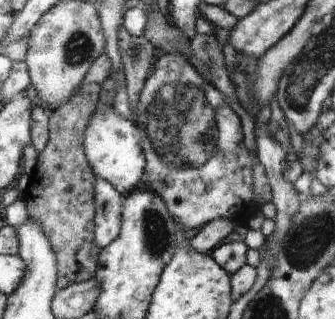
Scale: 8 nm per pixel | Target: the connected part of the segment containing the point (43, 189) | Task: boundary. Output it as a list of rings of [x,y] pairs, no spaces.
[[[82,83],[80,87],[68,102],[48,113],[49,139],[38,154],[34,175],[24,191],[29,219],[42,227],[54,247],[60,271],[58,289],[94,278],[102,250],[96,242],[96,172],[84,148],[85,131],[96,111],[102,87],[95,83]]]

